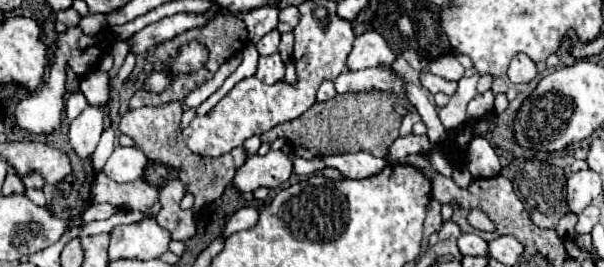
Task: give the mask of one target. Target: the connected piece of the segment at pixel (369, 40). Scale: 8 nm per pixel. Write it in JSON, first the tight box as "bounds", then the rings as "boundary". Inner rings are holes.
{"bounds":[346,31,398,71],"boundary":[[[366,31],[356,37],[354,47],[346,59],[348,71],[358,71],[376,65],[392,65],[398,59],[392,49],[386,45],[384,37],[376,31]]]}

